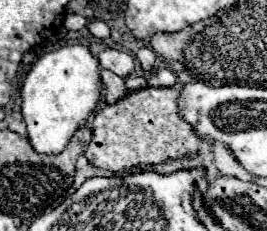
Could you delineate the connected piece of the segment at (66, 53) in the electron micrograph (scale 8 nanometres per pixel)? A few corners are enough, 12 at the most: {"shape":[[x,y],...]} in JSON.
{"shape":[[86,46],[44,54],[20,110],[38,154],[60,154],[96,108]]}

